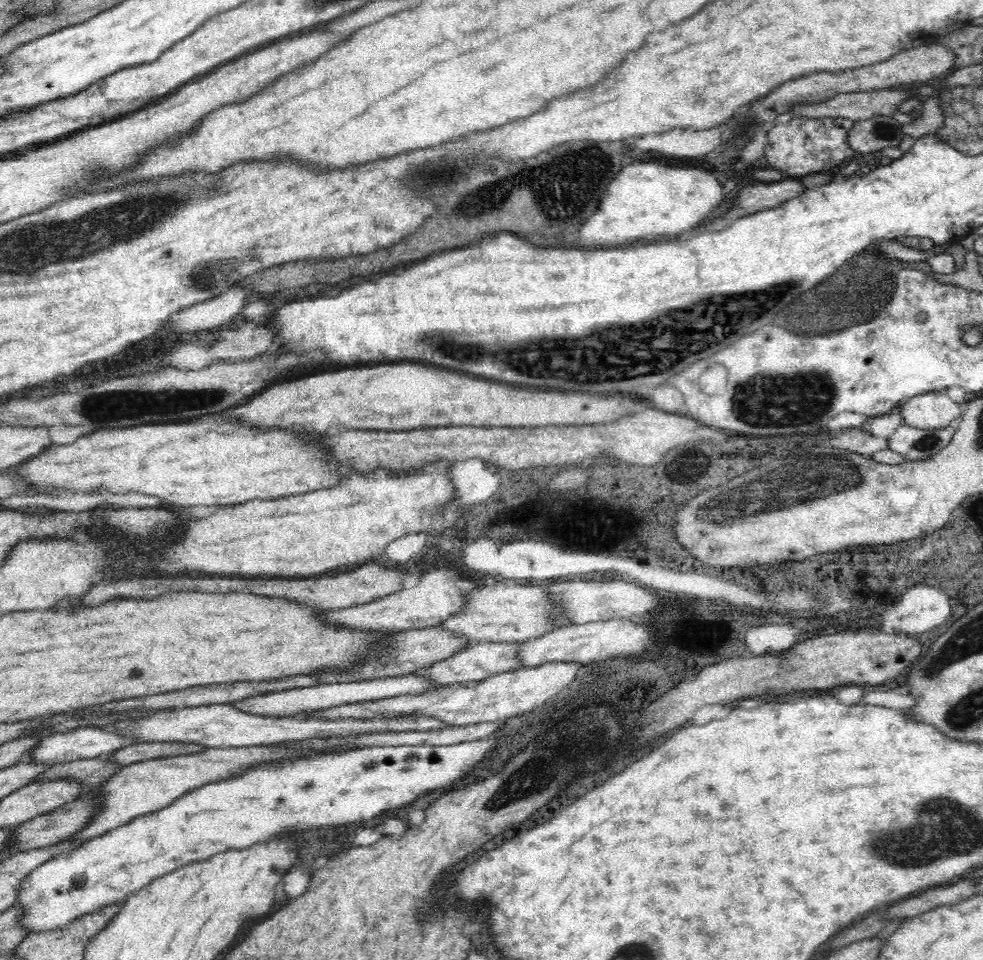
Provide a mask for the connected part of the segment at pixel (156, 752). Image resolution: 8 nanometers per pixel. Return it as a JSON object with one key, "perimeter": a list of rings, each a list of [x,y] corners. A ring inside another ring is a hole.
{"perimeter":[[[139,742],[114,750],[107,756],[116,763],[126,766],[126,764],[136,764],[144,760],[154,760],[154,758],[170,758],[172,756],[182,756],[182,754],[198,754],[206,750],[203,744],[185,742]]]}

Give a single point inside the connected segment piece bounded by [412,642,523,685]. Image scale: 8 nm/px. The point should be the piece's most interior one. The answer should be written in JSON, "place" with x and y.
{"place":[478,661]}

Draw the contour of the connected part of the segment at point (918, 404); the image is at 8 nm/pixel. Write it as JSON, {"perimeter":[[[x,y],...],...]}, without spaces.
{"perimeter":[[[916,396],[916,400],[908,400],[901,408],[904,422],[908,426],[930,430],[930,428],[946,428],[956,423],[962,415],[958,403],[948,396]]]}

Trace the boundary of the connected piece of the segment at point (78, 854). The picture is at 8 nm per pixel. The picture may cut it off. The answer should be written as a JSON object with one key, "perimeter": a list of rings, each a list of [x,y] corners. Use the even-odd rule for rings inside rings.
{"perimeter":[[[484,738],[448,746],[368,746],[368,752],[356,756],[336,756],[336,760],[316,760],[316,764],[296,764],[284,772],[252,772],[244,780],[232,784],[206,784],[186,792],[162,810],[138,816],[106,834],[88,839],[68,854],[48,859],[34,868],[32,874],[16,888],[16,904],[22,909],[20,925],[28,932],[63,927],[82,915],[97,911],[104,905],[124,901],[132,893],[148,886],[152,880],[167,875],[198,860],[206,860],[218,852],[242,850],[290,832],[328,830],[352,822],[372,820],[386,810],[404,808],[418,798],[436,790],[452,788],[456,782],[472,774],[488,754],[498,748],[498,738]]]}

